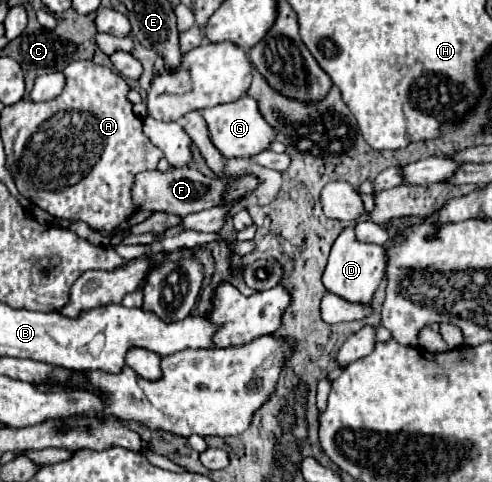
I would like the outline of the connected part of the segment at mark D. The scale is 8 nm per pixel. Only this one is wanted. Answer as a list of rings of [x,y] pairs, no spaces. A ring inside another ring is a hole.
[[[346,227],[332,245],[322,283],[330,293],[346,301],[370,303],[384,273],[386,273],[386,249],[382,245],[370,245],[370,243],[358,241],[354,227]]]

